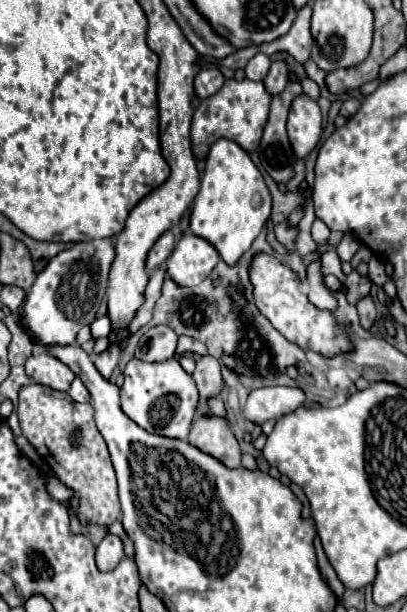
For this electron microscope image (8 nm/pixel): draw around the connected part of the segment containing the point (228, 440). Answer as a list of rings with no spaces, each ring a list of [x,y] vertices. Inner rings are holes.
[[[214,415],[198,417],[190,429],[188,441],[226,467],[240,467],[240,445],[224,419],[218,419]]]

